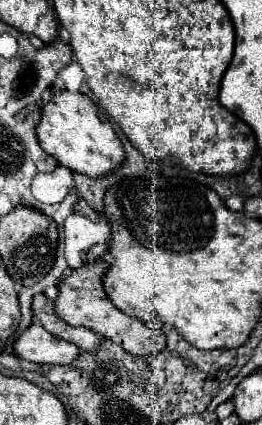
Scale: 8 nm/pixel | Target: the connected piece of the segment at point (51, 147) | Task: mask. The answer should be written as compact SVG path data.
M51 91L49 99L41 107L41 119L37 123L39 145L71 171L99 177L117 169L125 157L123 145L117 139L111 121L105 113L81 91Z

